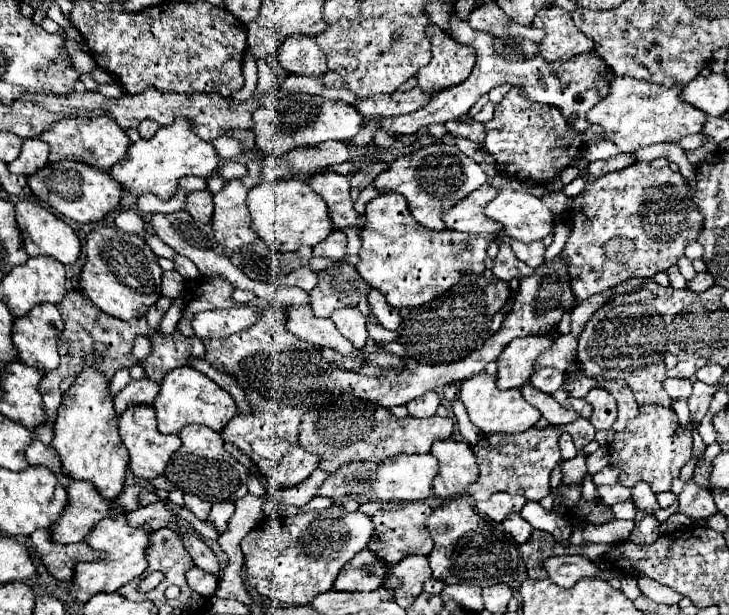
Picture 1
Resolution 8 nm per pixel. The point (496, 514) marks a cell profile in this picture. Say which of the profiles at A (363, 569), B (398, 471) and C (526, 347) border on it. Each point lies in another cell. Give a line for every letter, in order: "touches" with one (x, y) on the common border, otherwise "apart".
A: apart
B: apart
C: apart

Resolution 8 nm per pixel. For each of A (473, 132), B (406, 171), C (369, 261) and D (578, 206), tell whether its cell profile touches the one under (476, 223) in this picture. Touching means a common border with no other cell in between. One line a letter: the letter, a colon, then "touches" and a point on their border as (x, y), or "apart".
A: apart
B: touches (458, 202)
C: touches (464, 233)
D: apart

